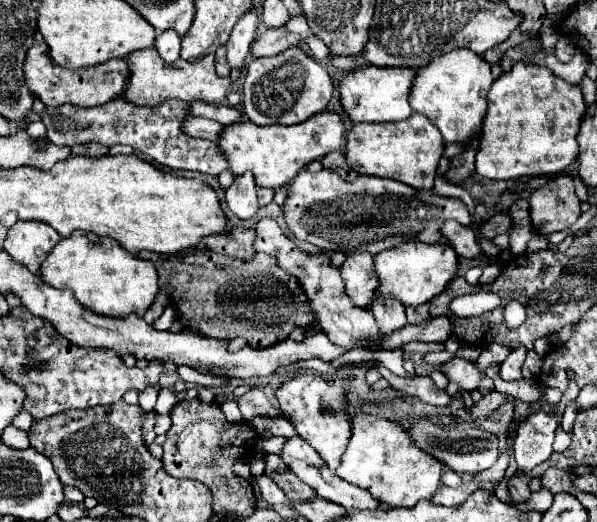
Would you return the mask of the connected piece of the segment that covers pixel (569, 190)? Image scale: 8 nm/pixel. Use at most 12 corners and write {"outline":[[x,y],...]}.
{"outline":[[565,173],[527,201],[539,235],[563,231],[581,215]]}

